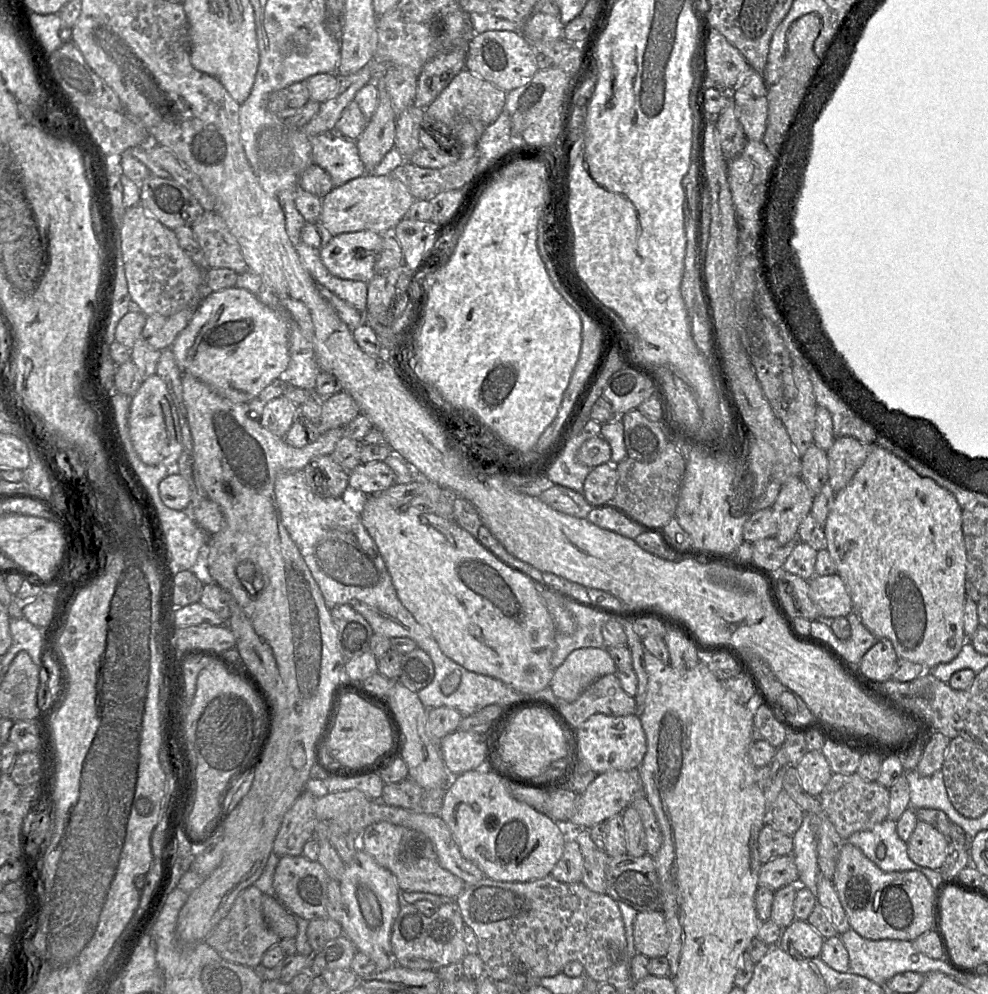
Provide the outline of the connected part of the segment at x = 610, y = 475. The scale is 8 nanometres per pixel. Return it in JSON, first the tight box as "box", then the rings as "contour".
{"box":[583,463,618,507],"contour":[[[606,463],[592,468],[585,479],[583,495],[593,507],[611,503],[616,493],[618,463]]]}

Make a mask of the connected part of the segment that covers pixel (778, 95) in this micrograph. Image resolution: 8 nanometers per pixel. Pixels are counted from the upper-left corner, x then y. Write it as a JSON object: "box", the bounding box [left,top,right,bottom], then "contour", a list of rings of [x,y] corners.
{"box":[762,13,821,159],"contour":[[[815,13],[806,14],[791,24],[786,35],[782,74],[776,83],[768,86],[768,115],[762,142],[775,159],[802,102],[808,84],[819,65],[820,60],[814,52],[813,45],[820,33],[821,25],[821,18]]]}

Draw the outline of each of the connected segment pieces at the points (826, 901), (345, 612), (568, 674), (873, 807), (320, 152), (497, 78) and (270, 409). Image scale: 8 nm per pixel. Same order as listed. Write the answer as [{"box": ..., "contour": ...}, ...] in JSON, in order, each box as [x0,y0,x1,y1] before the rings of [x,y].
[{"box":[815,871,851,935],"contour":[[[821,871],[817,875],[815,895],[817,903],[826,912],[838,935],[851,929],[832,881],[824,877]]]},{"box":[331,605,374,663],"contour":[[[337,605],[331,609],[332,622],[345,663],[369,650],[374,635],[368,621],[350,605]]]},{"box":[550,648,616,702],"contour":[[[579,648],[554,670],[550,686],[556,698],[573,702],[596,679],[616,672],[606,648]]]},{"box":[817,773,889,840],"contour":[[[857,773],[833,774],[830,781],[817,798],[830,822],[842,840],[852,834],[873,828],[887,818],[889,810],[889,789],[877,781],[863,779]]]},{"box":[311,132,366,187],"contour":[[[326,132],[311,137],[311,146],[313,164],[328,173],[334,187],[366,174],[355,140]]]},{"box":[465,30,538,92],"contour":[[[507,30],[473,34],[469,42],[465,69],[505,92],[526,84],[538,71],[535,51],[528,40],[520,32]]]},{"box":[259,396,299,438],"contour":[[[280,396],[265,406],[259,422],[274,435],[284,438],[298,416],[299,406]]]}]

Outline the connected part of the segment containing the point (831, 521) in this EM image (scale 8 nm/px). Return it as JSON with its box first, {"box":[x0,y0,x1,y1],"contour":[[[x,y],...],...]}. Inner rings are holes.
{"box":[824,445,967,669],"contour":[[[869,445],[868,455],[852,480],[836,493],[832,508],[824,526],[826,549],[837,567],[852,599],[854,612],[862,623],[878,639],[889,640],[900,660],[919,663],[931,669],[941,663],[951,662],[967,641],[964,631],[964,605],[966,601],[966,548],[962,530],[963,509],[955,496],[935,483],[918,475],[905,461],[879,445]]]}

